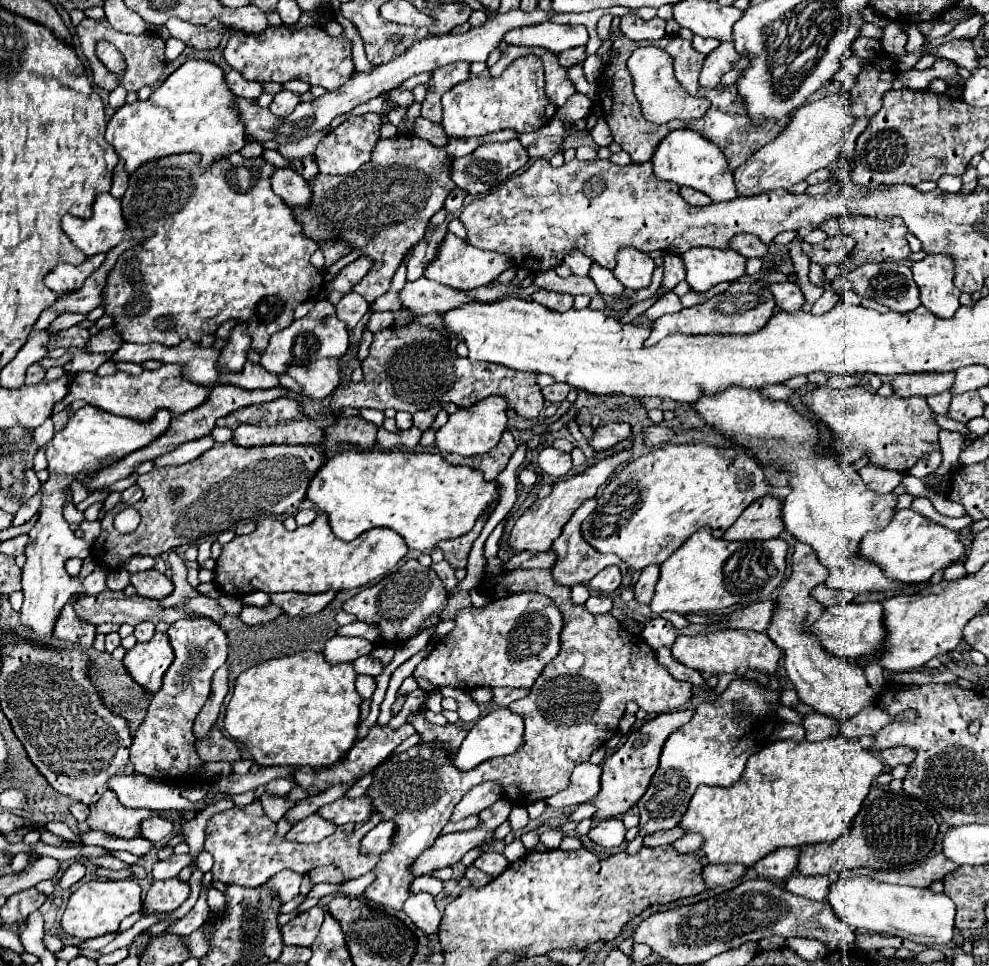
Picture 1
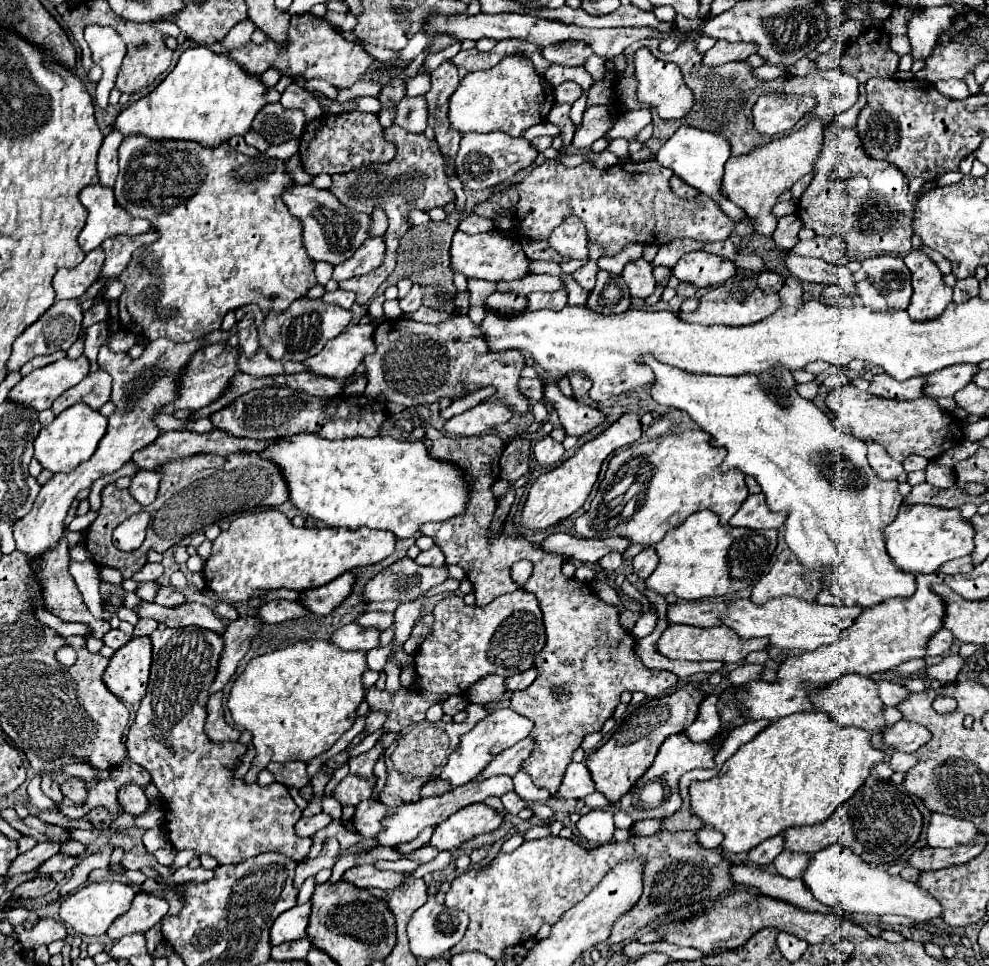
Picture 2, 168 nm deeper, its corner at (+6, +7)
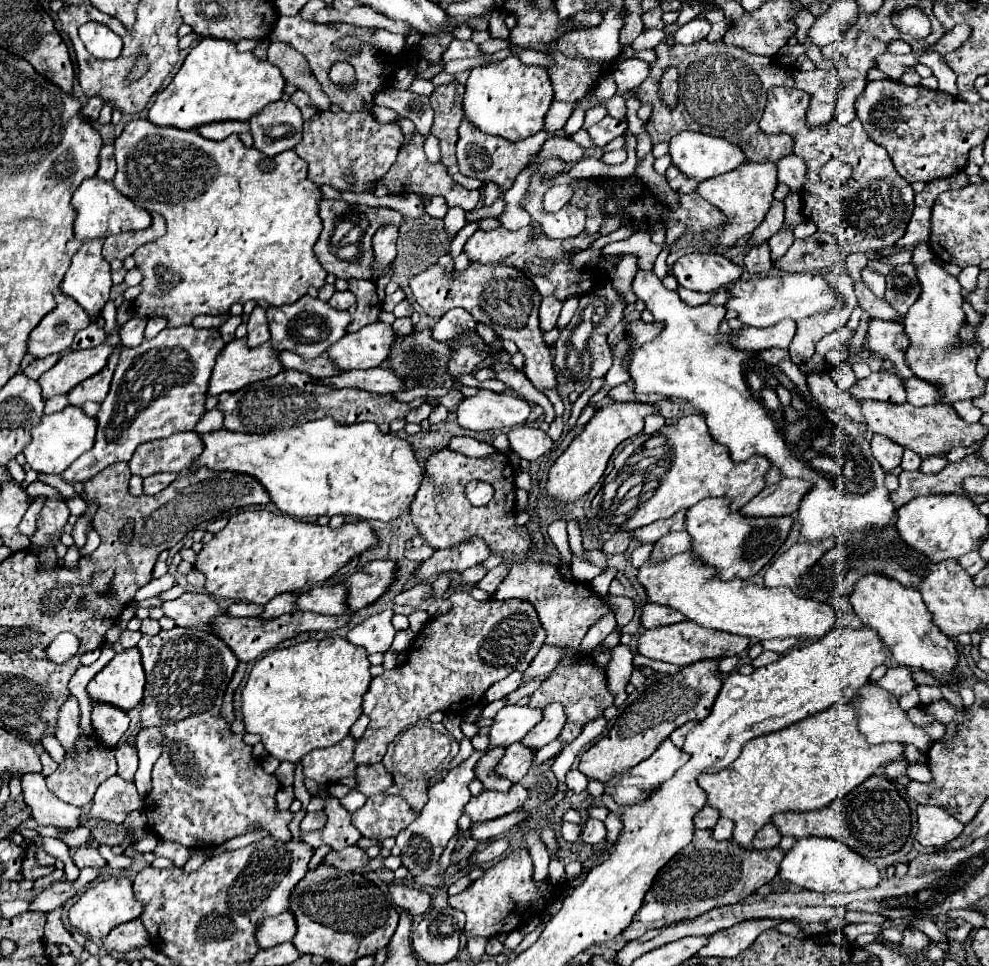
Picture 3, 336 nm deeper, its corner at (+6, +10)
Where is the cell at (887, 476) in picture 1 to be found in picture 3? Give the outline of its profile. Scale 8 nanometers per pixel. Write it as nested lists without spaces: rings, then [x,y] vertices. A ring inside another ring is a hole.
[[[874,435],[872,441],[870,441],[870,445],[872,445],[872,453],[874,453],[876,461],[882,465],[882,469],[884,469],[886,473],[900,465],[900,461],[902,461],[902,451],[904,451],[904,449],[902,449],[898,443],[890,441],[890,439],[884,437],[884,435]]]

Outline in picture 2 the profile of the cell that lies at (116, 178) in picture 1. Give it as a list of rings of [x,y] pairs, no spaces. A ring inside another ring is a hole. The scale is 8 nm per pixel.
[[[116,130],[104,138],[104,144],[98,152],[98,176],[102,186],[114,188],[114,182],[118,176],[118,146],[120,144],[122,144],[122,134]]]

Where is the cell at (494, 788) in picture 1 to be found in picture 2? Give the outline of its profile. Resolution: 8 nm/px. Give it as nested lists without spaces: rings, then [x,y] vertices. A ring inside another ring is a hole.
[[[530,736],[528,738],[524,738],[524,740],[520,740],[516,746],[512,746],[512,748],[508,748],[506,752],[500,752],[484,770],[482,770],[482,776],[478,776],[478,780],[488,780],[488,778],[492,778],[492,776],[514,776],[518,770],[520,770],[520,766],[522,766],[522,762],[530,756],[530,752],[532,752],[532,740],[530,740]]]

